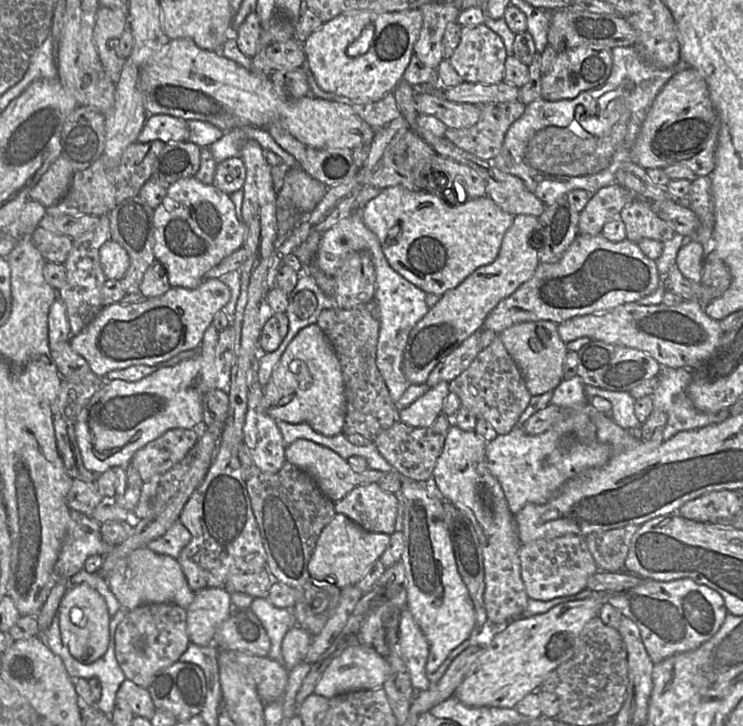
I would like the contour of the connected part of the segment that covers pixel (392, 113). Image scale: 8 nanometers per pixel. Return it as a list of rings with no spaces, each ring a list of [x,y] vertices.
[[[392,93],[382,99],[367,104],[352,104],[354,112],[367,122],[376,132],[392,120],[402,116]]]

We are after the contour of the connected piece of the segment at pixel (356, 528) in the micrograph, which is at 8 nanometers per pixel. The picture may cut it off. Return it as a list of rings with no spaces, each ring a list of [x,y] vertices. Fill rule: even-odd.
[[[336,513],[320,534],[308,564],[309,573],[316,580],[333,582],[339,589],[354,586],[364,577],[369,567],[380,560],[390,543],[390,537],[385,533],[366,531],[347,516]]]

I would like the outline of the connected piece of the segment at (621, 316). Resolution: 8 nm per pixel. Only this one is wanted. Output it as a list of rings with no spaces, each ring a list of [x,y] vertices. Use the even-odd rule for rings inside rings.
[[[683,300],[676,306],[625,303],[606,312],[575,317],[558,324],[558,333],[566,344],[582,337],[592,341],[641,350],[662,367],[693,369],[719,347],[724,335],[720,322],[708,317],[699,301]]]

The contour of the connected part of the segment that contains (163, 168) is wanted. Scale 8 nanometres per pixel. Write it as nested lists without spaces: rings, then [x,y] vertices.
[[[190,141],[165,143],[160,151],[150,180],[169,186],[188,177],[194,177],[200,167],[201,147]]]

